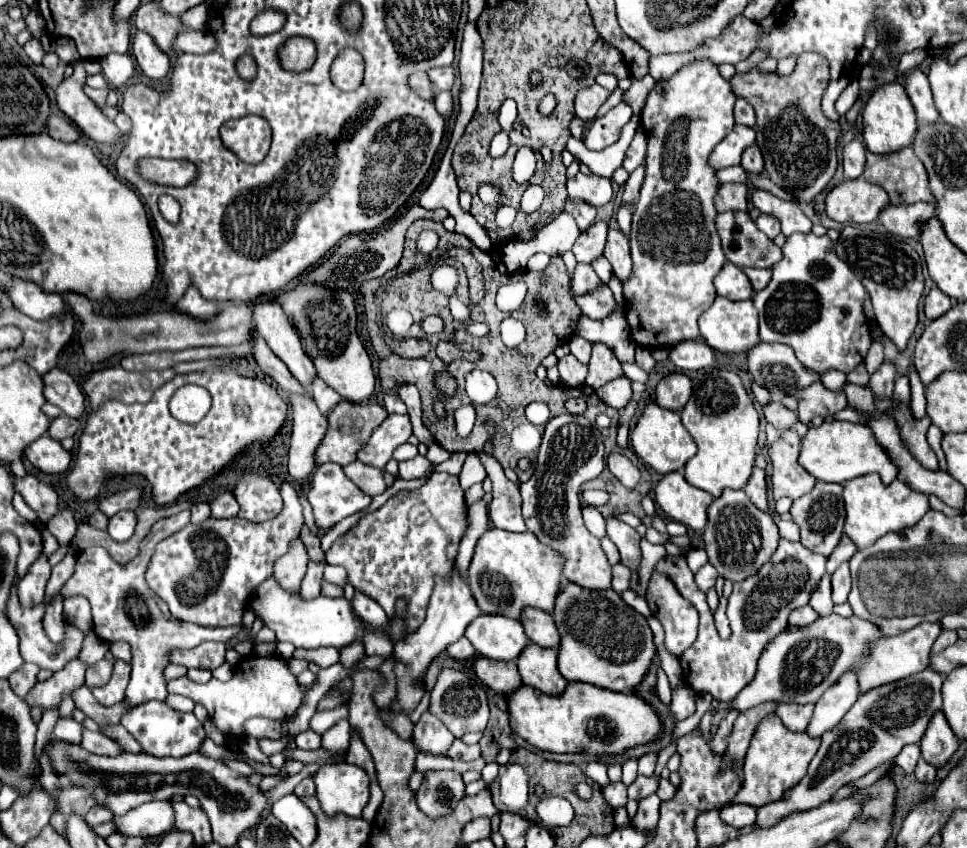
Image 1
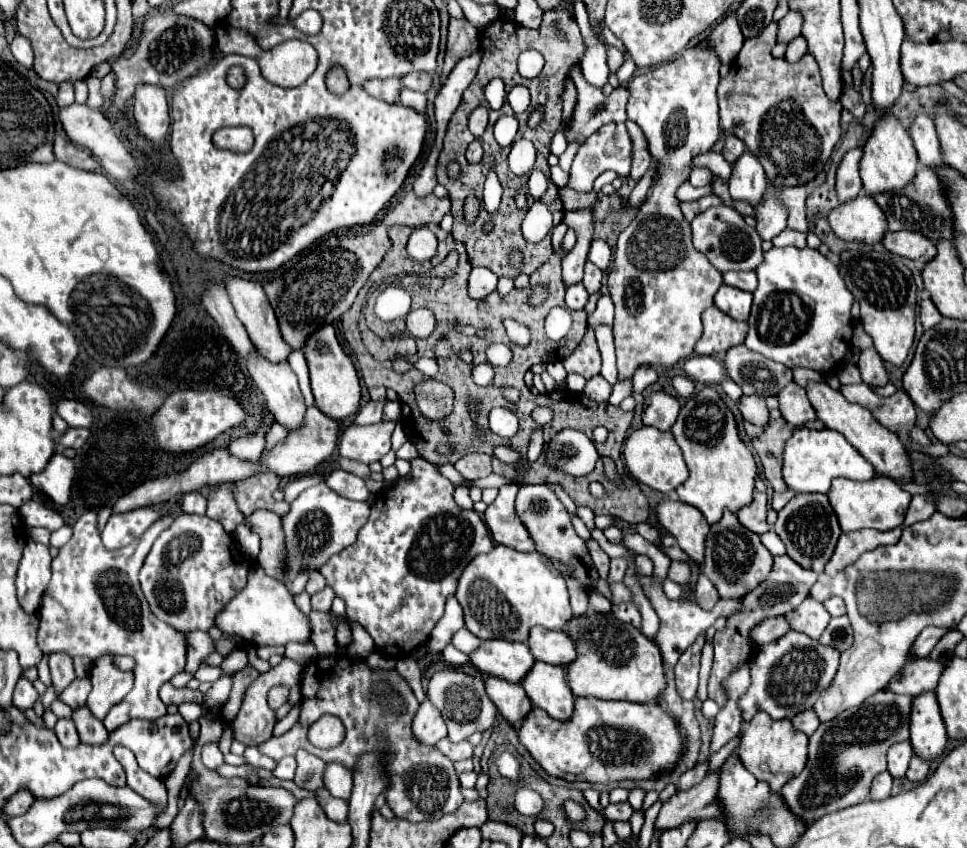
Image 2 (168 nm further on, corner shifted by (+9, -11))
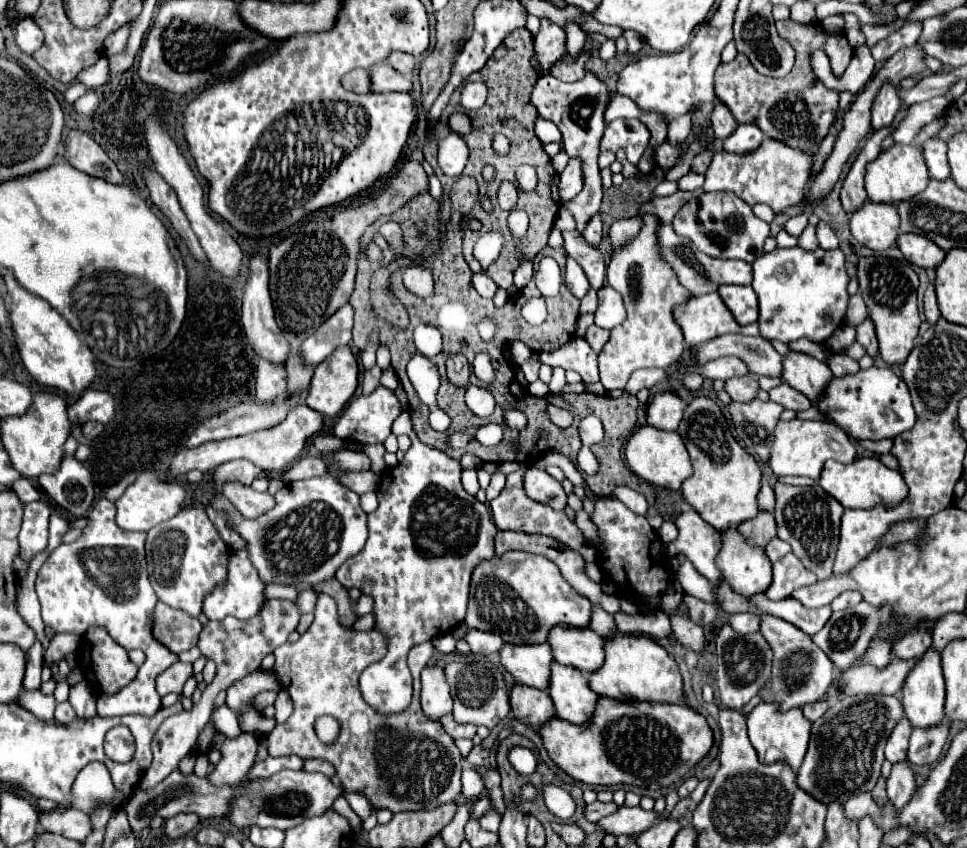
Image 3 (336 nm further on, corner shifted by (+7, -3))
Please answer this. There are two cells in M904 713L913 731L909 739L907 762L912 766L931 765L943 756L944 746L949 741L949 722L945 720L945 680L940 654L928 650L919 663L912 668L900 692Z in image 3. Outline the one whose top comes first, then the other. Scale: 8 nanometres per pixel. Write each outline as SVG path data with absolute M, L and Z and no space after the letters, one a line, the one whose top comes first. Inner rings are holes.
M928 650L919 663L912 668L900 692L904 713L912 728L928 729L945 721L945 680L941 667L940 654Z
M948 720L928 729L913 728L909 739L907 762L912 766L931 765L937 762L943 756L947 741L949 741Z

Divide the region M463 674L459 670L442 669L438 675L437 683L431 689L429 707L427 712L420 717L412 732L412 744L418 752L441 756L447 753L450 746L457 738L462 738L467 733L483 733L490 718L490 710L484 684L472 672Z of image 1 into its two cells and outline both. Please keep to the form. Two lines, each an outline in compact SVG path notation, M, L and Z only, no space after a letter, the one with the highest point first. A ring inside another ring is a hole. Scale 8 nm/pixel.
M444 667L434 688L429 691L431 701L427 713L436 716L453 733L455 739L460 739L467 733L483 733L490 718L484 684L472 672L467 672L468 674L463 674L459 670L447 670Z
M427 712L415 724L412 734L412 744L418 752L431 756L447 753L456 740L453 733L436 716Z

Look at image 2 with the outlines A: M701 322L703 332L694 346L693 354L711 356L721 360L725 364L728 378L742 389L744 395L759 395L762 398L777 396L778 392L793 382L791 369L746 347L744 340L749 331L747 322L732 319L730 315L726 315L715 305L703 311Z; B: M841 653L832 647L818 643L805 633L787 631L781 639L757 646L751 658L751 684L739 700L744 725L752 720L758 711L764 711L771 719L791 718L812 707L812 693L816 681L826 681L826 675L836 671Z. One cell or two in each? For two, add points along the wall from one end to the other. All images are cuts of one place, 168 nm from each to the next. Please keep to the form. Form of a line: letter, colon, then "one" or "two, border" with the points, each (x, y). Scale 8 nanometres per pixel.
A: two, border (743, 344), (731, 346), (725, 352), (722, 360)
B: one

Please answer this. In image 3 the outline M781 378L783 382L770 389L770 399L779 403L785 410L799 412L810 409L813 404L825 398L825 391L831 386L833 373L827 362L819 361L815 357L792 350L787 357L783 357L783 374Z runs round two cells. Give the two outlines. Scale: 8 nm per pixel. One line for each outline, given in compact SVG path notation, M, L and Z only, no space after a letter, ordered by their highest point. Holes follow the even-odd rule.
M792 350L787 357L783 357L781 378L816 404L825 398L825 391L831 386L833 373L827 362Z
M780 382L776 387L770 389L769 394L770 399L779 403L785 410L794 412L806 411L813 405L813 402L810 402L810 399L806 395L803 395L797 389L793 389L786 382Z

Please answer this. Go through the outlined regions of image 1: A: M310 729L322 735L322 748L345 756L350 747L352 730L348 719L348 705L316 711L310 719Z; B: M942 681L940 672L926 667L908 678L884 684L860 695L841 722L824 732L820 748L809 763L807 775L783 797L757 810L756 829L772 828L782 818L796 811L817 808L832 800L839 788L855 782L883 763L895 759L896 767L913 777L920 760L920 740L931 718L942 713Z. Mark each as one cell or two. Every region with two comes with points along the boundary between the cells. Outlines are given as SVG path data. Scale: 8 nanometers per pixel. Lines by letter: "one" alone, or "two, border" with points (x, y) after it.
A: two, border (347, 719), (341, 718), (337, 720), (322, 735)
B: two, border (919, 743), (907, 744), (894, 758)

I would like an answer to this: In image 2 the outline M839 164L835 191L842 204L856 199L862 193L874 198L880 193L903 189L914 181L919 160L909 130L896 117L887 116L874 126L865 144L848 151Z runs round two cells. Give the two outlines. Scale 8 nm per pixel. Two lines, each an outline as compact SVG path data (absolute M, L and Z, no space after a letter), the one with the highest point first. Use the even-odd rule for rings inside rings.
M896 117L882 118L863 144L863 156L859 163L859 174L863 193L875 197L880 193L892 192L910 185L917 175L919 160L909 130Z
M863 146L848 151L839 163L835 176L835 191L840 204L856 199L863 193L863 184L859 174L859 163L863 156Z

